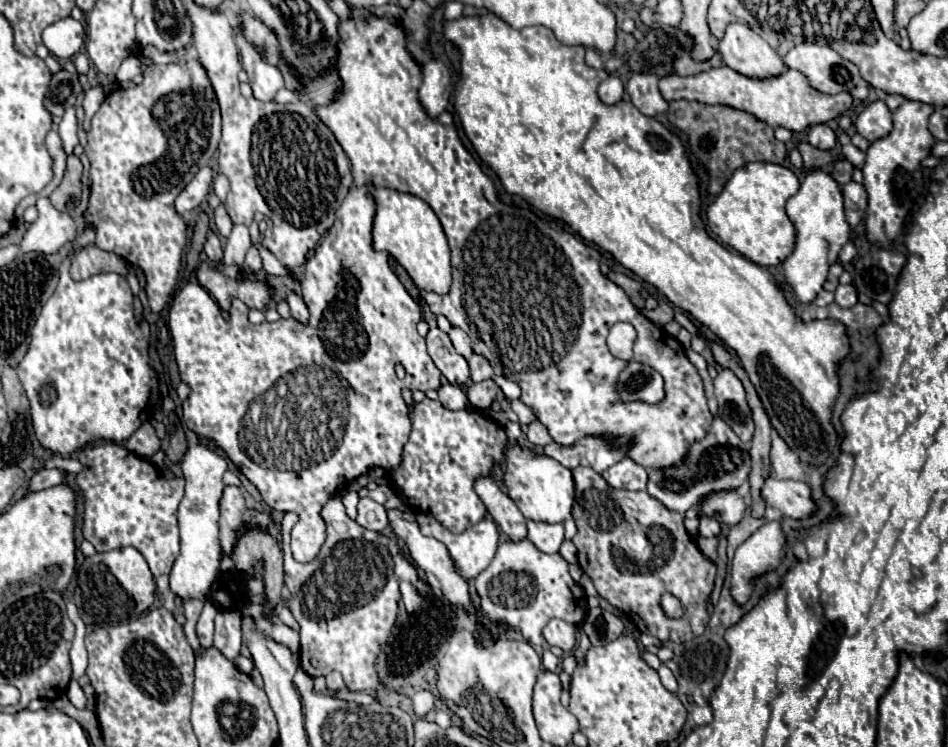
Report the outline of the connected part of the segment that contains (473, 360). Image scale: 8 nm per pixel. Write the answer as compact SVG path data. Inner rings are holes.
M474 353L468 359L468 363L470 363L470 381L474 381L474 383L480 383L480 381L490 379L494 375L494 371L492 371L492 367L490 367L486 357L480 357L480 355Z

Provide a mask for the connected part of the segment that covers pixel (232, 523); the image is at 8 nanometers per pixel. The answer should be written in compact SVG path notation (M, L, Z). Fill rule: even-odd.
M224 487L224 495L220 499L220 543L224 549L224 561L222 561L222 569L232 571L232 541L236 541L236 533L244 527L244 525L264 525L268 527L270 523L270 515L260 513L258 509L252 509L246 505L244 495L238 487Z

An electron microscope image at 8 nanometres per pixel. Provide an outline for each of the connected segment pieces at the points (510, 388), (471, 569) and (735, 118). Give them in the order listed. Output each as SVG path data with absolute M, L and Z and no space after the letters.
M504 376L497 377L494 379L494 381L501 388L502 392L504 392L504 395L507 399L519 399L521 395L521 389L516 383L506 379Z
M420 513L420 515L416 515L416 521L418 521L422 533L426 533L426 535L430 535L430 537L436 537L438 541L442 541L442 543L446 545L446 549L448 549L448 553L450 553L450 557L452 557L458 573L460 573L464 579L474 579L480 571L484 571L484 569L490 565L490 561L492 561L492 557L494 557L494 553L496 553L498 527L496 527L494 521L482 519L480 523L472 525L470 529L466 529L466 531L462 531L462 533L458 533L458 535L452 533L452 531L448 531L448 529L446 529L434 515L430 515L430 513Z
M668 101L668 121L686 133L688 147L692 155L700 161L704 171L708 173L708 195L718 195L728 177L748 161L770 161L770 163L784 163L786 159L786 145L776 141L774 131L758 123L756 117L750 113L734 113L734 111L720 111L720 107L704 105L698 101Z

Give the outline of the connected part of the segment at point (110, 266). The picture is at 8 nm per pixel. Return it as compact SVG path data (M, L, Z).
M88 245L88 247L78 249L74 259L72 259L72 267L70 267L70 275L76 281L86 279L94 273L106 273L106 271L126 275L128 265L120 255L110 253L110 251L102 251L96 245Z

